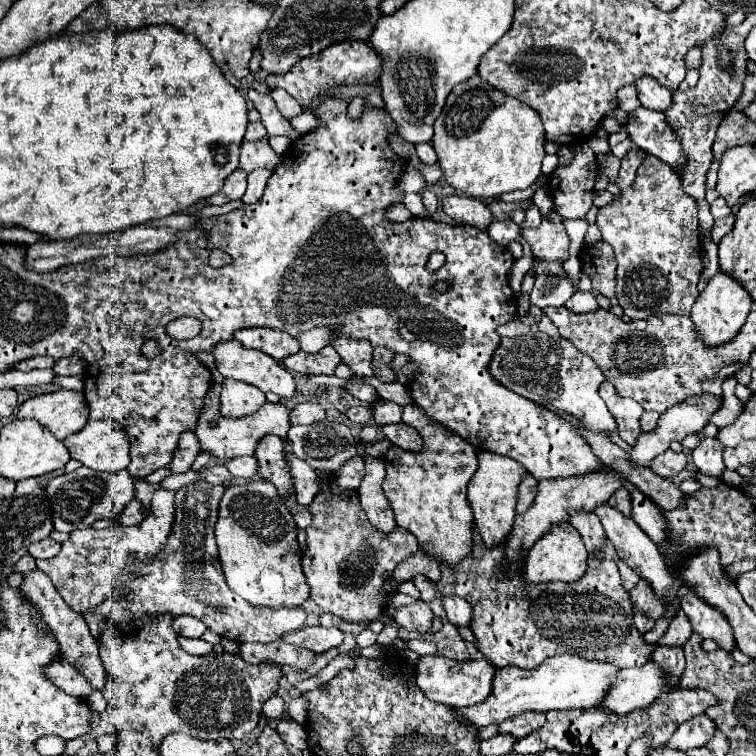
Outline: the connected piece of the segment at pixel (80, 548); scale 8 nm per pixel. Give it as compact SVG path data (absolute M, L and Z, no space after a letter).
M136 479L136 499L140 499L142 505L152 505L148 517L142 523L134 527L112 525L108 529L90 527L82 531L72 531L68 541L62 543L62 551L56 557L38 559L38 569L52 579L60 597L72 611L82 613L84 609L100 605L116 591L128 591L134 567L150 565L158 559L158 553L162 551L166 539L172 533L174 493L162 491L158 485L150 485Z

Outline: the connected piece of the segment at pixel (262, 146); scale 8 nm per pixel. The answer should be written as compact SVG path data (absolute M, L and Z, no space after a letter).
M268 135L258 139L258 141L246 141L242 143L242 151L240 151L240 169L244 169L246 173L264 167L274 171L276 165L282 161L282 155L278 155L270 143L268 143Z

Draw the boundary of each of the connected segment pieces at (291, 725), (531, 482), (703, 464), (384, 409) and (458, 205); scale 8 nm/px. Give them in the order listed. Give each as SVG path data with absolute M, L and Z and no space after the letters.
M292 719L278 721L278 735L286 745L292 745L296 749L306 749L306 729L296 721Z
M526 475L520 485L518 485L518 503L516 503L516 513L524 513L530 503L534 501L534 495L536 495L536 487L538 487L538 481L532 477L532 475Z
M704 439L692 451L692 461L702 475L722 477L726 471L726 465L722 461L722 443L718 439Z
M382 401L382 405L376 407L374 411L374 421L376 425L390 425L390 423L398 423L402 421L402 407L392 403L392 401Z
M452 195L452 197L444 199L444 211L454 223L466 223L466 225L472 225L482 231L486 231L488 225L494 221L492 211L474 197Z

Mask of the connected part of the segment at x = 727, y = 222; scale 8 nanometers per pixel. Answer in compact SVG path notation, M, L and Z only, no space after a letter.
M728 215L728 217L718 219L718 221L714 223L714 227L712 227L712 241L714 241L714 243L720 243L720 239L722 239L726 233L730 233L732 227L734 227L734 215Z

